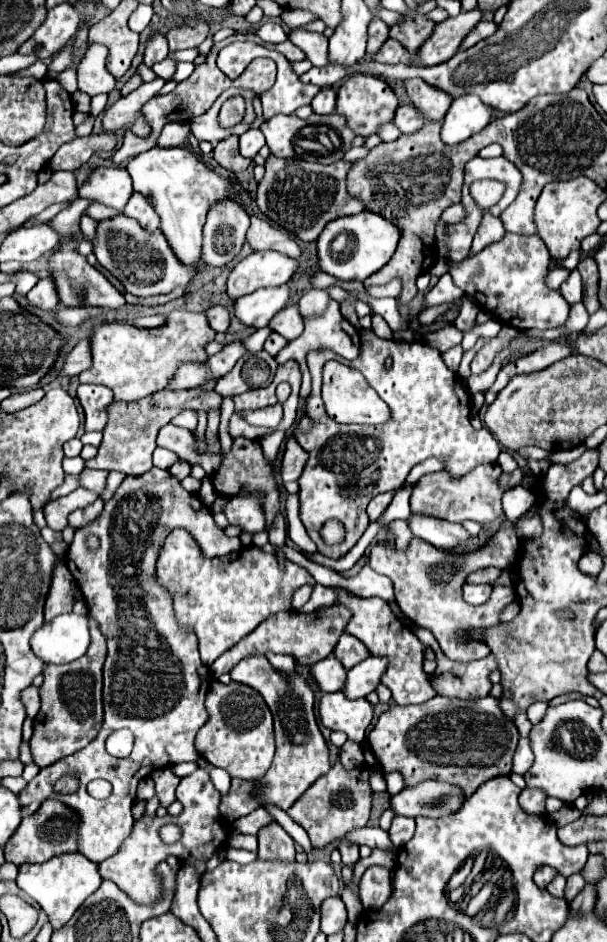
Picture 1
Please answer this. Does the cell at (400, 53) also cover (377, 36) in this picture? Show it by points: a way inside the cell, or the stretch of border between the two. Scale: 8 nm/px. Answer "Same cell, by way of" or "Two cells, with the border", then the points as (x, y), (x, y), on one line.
Two cells, with the border (373, 58), (380, 51), (380, 48), (384, 45), (384, 42), (386, 42), (386, 40), (388, 40), (389, 37)

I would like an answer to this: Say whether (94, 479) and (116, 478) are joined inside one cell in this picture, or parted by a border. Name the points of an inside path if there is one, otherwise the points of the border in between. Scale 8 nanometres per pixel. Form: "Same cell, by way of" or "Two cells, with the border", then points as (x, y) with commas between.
Two cells, with the border (99, 496), (104, 493), (109, 471)

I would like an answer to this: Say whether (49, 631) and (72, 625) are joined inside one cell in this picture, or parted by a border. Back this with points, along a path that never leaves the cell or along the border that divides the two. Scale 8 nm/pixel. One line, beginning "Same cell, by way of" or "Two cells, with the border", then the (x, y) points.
Same cell, by way of (61, 625)

